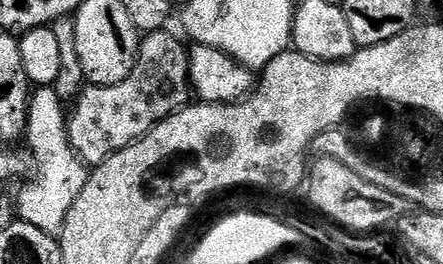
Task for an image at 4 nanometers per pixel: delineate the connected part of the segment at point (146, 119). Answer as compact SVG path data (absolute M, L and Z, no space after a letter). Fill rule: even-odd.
M164 28L142 35L133 72L129 72L121 84L87 84L75 95L75 107L70 107L66 115L68 140L86 167L101 165L109 160L109 156L131 146L137 139L146 136L158 122L182 110L192 101L188 47L182 46L169 31Z

